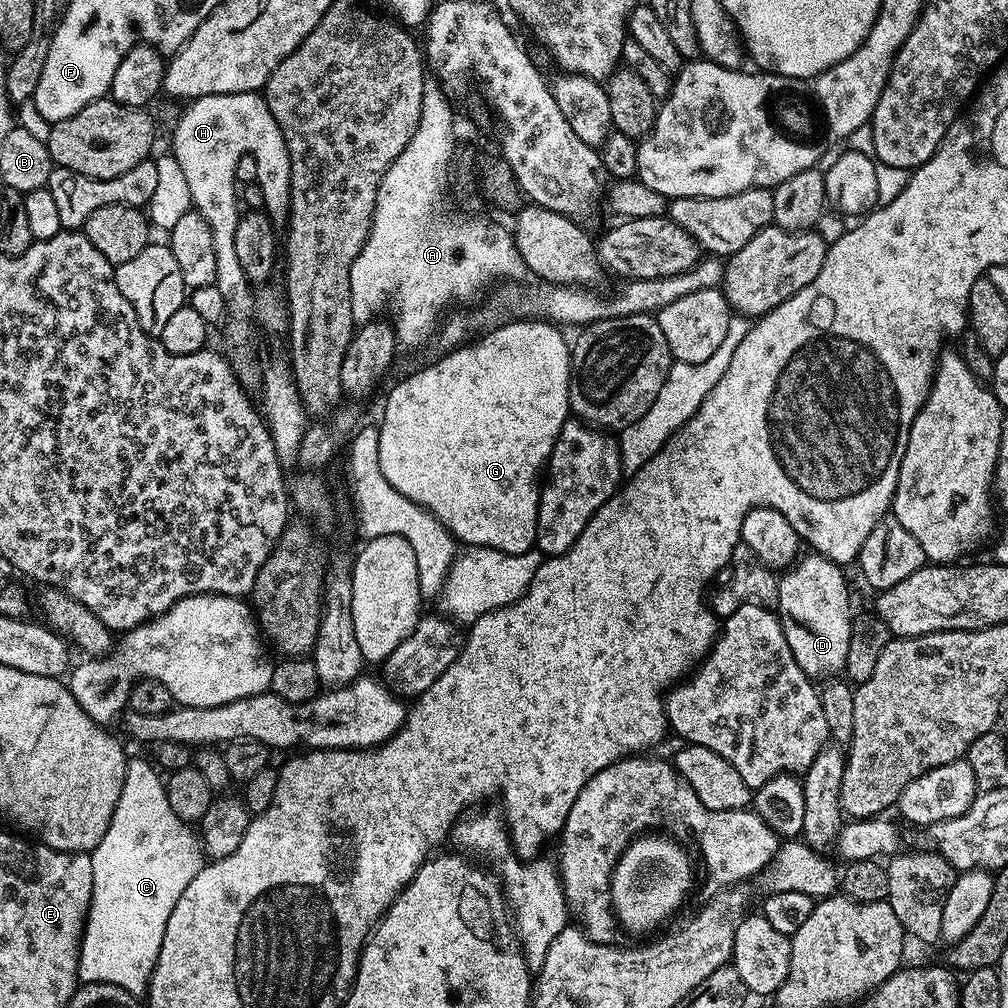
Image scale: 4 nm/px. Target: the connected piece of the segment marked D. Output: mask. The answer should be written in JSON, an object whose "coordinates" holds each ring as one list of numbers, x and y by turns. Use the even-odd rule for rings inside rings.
{"coordinates":[[821,556,819,560,809,560,800,568,800,572,792,567,790,576,786,571,779,581,784,583,784,599,779,602,778,612,783,617,786,642,790,646,790,654,798,664,804,675,813,680,820,680,823,676,835,677,844,672,846,654,850,650,850,634,852,633,853,613,850,604,844,600,849,592,840,592,840,579,845,576,841,565,833,560],[788,616,788,617,787,617],[836,672,836,673,835,673]]}

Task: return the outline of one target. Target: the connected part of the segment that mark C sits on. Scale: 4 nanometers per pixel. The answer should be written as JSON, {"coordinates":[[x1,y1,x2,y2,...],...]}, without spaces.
{"coordinates":[[138,756,129,757,127,762,126,776,123,779,122,792,119,795,118,806,115,807,111,816,110,826,107,827,106,834,103,835,102,842,98,844,91,855,91,882,92,896,91,906,88,908,88,915,85,917,84,930,81,935,80,960,79,960,79,981,85,984,112,981,123,988,134,989,145,987,151,979,152,972,156,968,158,954,161,952,162,938,165,936,166,923,169,922,170,914,173,913,174,906,178,904,179,898,185,893,187,886,195,879,198,868,195,868,194,854,192,852,192,836,188,830,189,825,174,814,170,807,167,794,167,787,163,779,159,778,157,772,151,764,144,758]]}

